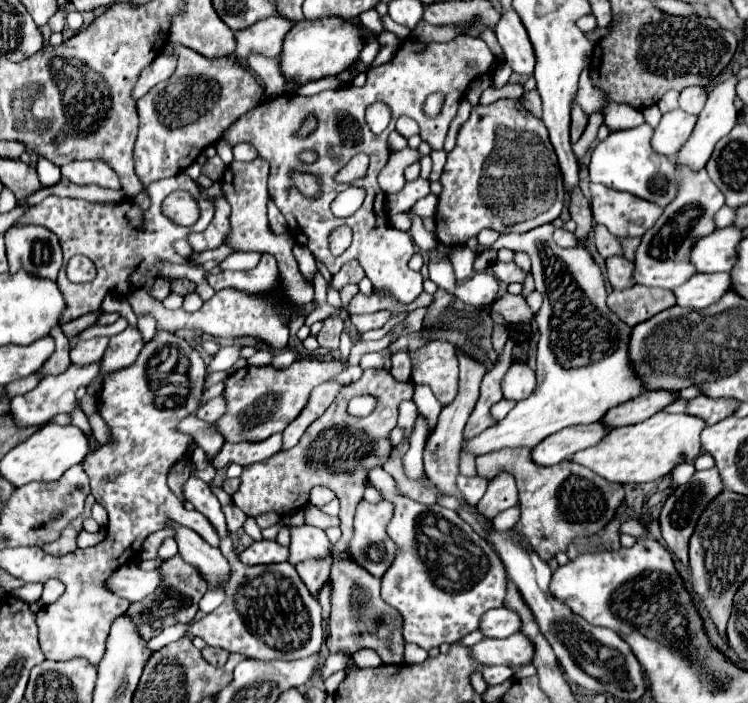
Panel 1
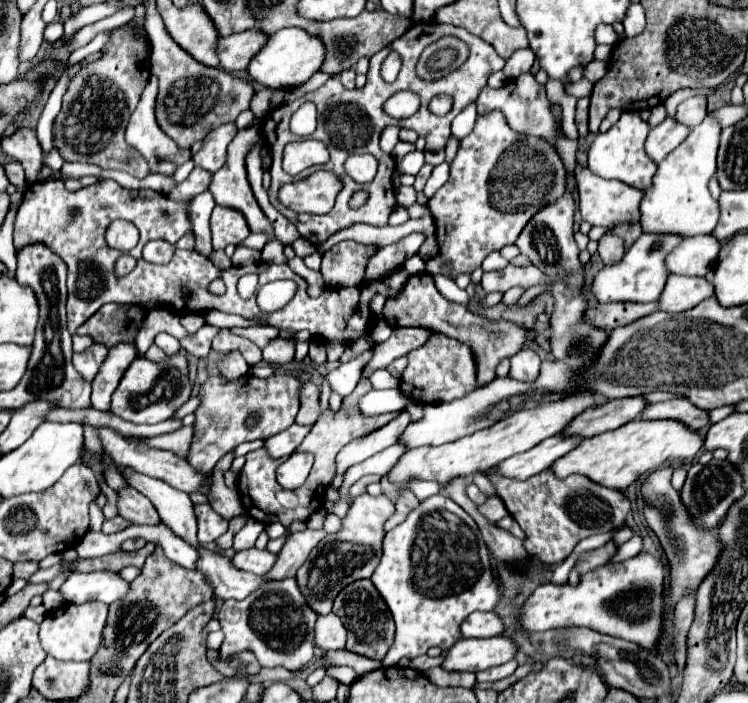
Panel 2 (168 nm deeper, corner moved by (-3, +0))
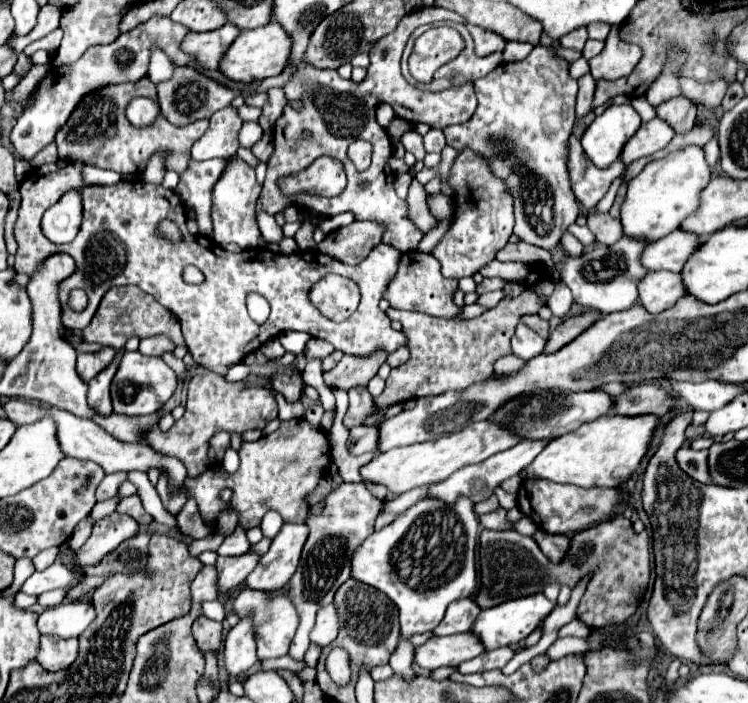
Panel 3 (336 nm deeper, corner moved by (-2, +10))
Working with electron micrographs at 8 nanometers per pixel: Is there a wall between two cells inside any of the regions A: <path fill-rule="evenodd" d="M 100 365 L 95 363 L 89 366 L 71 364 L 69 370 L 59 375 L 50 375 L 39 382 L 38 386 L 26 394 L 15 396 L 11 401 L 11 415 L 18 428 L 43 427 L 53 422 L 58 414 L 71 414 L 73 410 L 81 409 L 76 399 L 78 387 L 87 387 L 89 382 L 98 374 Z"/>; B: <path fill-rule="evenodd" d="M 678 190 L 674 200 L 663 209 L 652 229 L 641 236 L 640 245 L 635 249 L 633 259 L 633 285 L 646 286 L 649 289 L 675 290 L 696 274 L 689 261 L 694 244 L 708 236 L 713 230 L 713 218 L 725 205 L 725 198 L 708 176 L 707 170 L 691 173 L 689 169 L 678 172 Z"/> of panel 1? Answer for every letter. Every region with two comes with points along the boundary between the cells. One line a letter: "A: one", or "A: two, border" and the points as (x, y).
A: one
B: one

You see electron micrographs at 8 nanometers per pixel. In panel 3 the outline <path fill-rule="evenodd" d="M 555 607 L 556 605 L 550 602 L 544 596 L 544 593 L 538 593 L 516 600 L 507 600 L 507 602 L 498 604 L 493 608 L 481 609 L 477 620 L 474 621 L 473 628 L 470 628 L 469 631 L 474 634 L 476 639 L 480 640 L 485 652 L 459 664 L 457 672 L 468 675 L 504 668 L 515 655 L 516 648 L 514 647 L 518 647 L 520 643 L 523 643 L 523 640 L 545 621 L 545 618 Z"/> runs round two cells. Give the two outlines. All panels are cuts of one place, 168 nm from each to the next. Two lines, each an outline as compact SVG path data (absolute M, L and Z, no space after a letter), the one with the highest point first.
M544 593L517 598L516 600L507 600L507 602L498 604L493 608L481 609L477 620L474 621L473 628L470 628L469 631L474 634L476 639L480 640L485 651L503 646L518 647L529 634L545 621L545 618L555 607L556 605L550 602Z
M503 646L494 650L482 652L471 660L466 660L457 666L457 672L468 675L494 669L502 669L515 655L514 646Z

